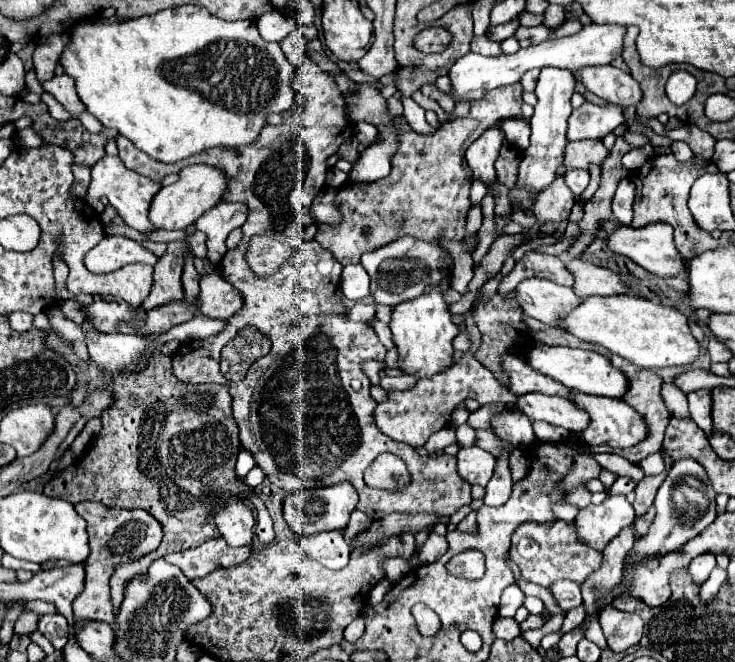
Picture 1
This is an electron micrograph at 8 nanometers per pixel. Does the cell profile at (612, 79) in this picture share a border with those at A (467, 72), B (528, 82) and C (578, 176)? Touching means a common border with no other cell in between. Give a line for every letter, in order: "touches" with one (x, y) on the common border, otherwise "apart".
A: touches (592, 65)
B: apart
C: apart

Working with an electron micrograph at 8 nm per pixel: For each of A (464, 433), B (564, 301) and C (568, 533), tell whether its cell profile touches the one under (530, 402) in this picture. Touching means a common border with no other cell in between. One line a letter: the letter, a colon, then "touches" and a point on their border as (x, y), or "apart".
A: apart
B: apart
C: apart

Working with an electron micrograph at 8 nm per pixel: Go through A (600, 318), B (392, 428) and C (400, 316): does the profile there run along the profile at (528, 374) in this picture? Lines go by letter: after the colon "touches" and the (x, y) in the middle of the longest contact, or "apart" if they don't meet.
A: apart
B: touches (512, 391)
C: apart

